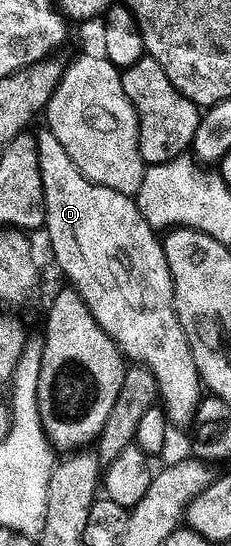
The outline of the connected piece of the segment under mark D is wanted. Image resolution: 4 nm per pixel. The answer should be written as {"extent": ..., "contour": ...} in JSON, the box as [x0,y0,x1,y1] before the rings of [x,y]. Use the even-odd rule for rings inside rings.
{"extent":[36,128,204,428],"contour":[[[42,128],[42,131],[40,131],[40,132],[37,131],[36,137],[37,137],[37,141],[38,141],[40,172],[42,173],[42,176],[43,176],[43,200],[45,202],[45,212],[46,212],[46,220],[45,220],[44,230],[45,230],[45,233],[47,233],[47,232],[50,233],[50,246],[51,246],[52,249],[54,249],[54,258],[55,258],[56,261],[58,261],[58,266],[59,266],[60,269],[62,269],[63,276],[66,277],[68,281],[70,281],[70,282],[67,282],[67,283],[69,283],[69,285],[72,287],[72,289],[76,293],[78,293],[79,296],[84,300],[84,304],[92,312],[92,316],[100,324],[100,328],[104,328],[104,332],[108,332],[108,336],[111,338],[111,340],[113,340],[113,342],[116,343],[116,345],[118,345],[118,348],[119,348],[119,350],[122,351],[123,355],[125,355],[125,357],[127,359],[129,359],[129,361],[131,363],[137,364],[139,367],[150,370],[152,372],[152,376],[156,376],[156,380],[158,381],[158,392],[159,392],[159,395],[161,395],[160,402],[161,402],[161,405],[165,409],[165,414],[166,414],[166,417],[169,421],[169,425],[171,427],[174,427],[174,428],[176,428],[176,426],[189,427],[191,425],[191,423],[193,423],[194,417],[196,417],[196,415],[198,415],[198,403],[201,402],[203,397],[204,397],[204,387],[203,387],[203,384],[202,384],[202,378],[200,377],[200,375],[198,375],[198,369],[196,368],[196,360],[193,358],[193,356],[191,356],[191,354],[186,352],[186,351],[189,351],[190,345],[188,344],[188,336],[184,332],[184,328],[182,327],[182,325],[180,324],[180,320],[176,316],[176,308],[174,307],[174,281],[172,280],[172,272],[168,268],[168,260],[166,259],[166,253],[164,252],[164,248],[162,247],[163,241],[159,238],[159,235],[156,233],[155,229],[150,226],[148,220],[145,219],[145,217],[142,214],[140,208],[138,207],[137,201],[135,201],[135,199],[133,197],[131,197],[131,195],[121,194],[120,192],[116,192],[112,188],[104,188],[100,184],[96,184],[92,180],[88,180],[85,176],[83,176],[82,173],[80,173],[79,170],[76,168],[76,164],[72,164],[72,160],[68,156],[68,152],[64,152],[64,148],[60,144],[60,140],[56,140],[56,136],[52,133],[52,131],[49,130],[49,128]],[[178,349],[182,349],[182,352],[186,352],[186,353],[182,353],[183,355],[182,354],[166,354],[166,353],[169,352],[169,350],[178,350]],[[174,378],[182,378],[183,384],[186,385],[188,389],[190,389],[190,398],[191,398],[192,402],[188,403],[187,406],[181,406],[180,403],[174,402],[174,398],[173,398],[172,395],[166,394],[166,393],[169,392],[170,385],[173,384]]]}

